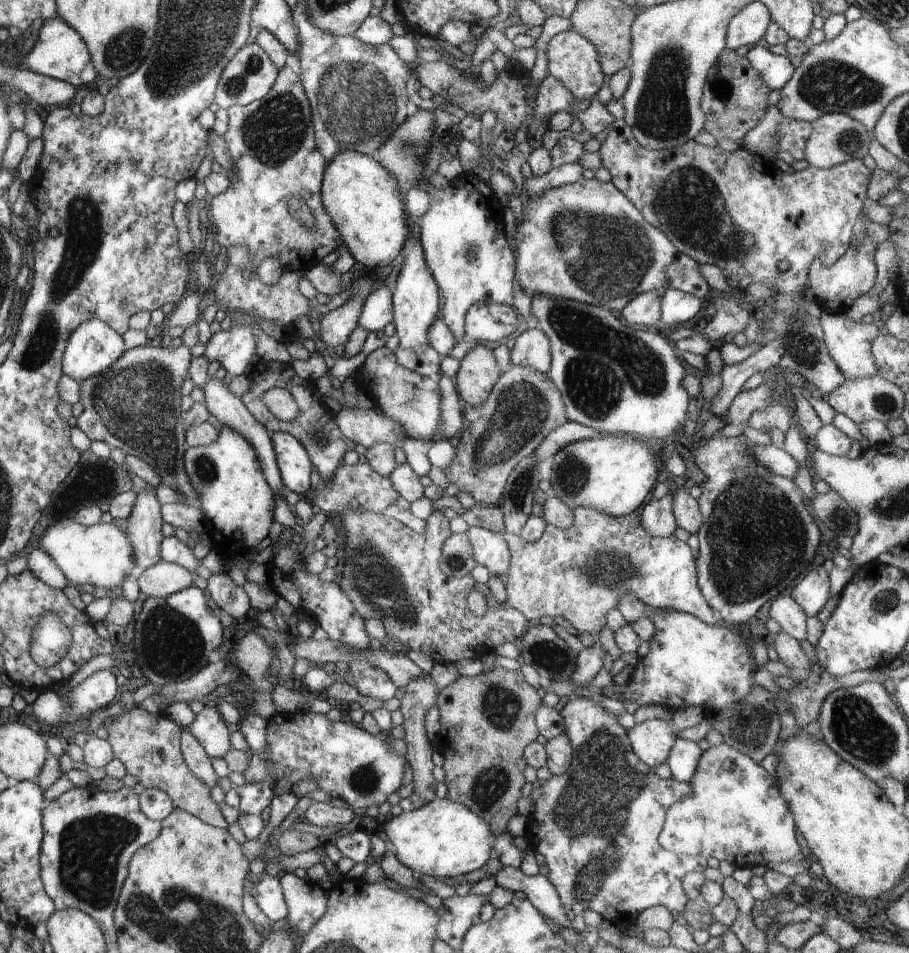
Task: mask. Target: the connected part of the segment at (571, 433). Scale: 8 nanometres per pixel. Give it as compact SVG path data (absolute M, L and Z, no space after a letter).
M568 421L559 428L552 430L552 432L542 440L542 443L538 444L538 448L536 448L530 456L532 456L536 462L542 462L550 456L555 456L558 450L562 450L564 446L572 444L572 442L598 436L602 436L600 431L577 424L573 421Z

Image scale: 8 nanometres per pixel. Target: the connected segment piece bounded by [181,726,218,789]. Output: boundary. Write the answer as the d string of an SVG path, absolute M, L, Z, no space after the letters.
M184 726L181 729L182 756L184 756L184 762L186 762L188 770L198 780L202 780L208 788L212 789L218 777L212 767L210 756L204 751L202 744L194 738L194 734L190 732L189 726Z

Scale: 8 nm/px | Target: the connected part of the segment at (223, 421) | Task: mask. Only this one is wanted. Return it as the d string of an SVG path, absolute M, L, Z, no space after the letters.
M219 373L217 376L213 376L212 378L208 377L204 388L204 395L206 396L206 408L210 410L210 415L212 417L211 421L216 423L219 426L226 426L226 428L234 428L237 432L240 432L242 436L246 438L254 446L254 449L257 452L257 457L261 462L261 468L264 470L265 478L269 481L269 484L272 486L274 490L274 496L280 496L282 492L284 492L284 500L286 500L285 496L285 482L282 481L280 477L280 472L277 466L277 457L276 452L274 451L274 446L272 445L272 438L270 438L270 433L268 430L250 414L250 410L244 406L244 402L242 402L241 398L238 396L234 396L232 392L230 392L230 388L228 388L228 384L224 384L222 379L222 373Z

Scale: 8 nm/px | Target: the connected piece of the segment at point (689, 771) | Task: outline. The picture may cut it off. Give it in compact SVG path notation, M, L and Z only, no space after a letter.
M677 737L672 754L665 762L672 772L673 780L690 784L690 780L694 778L694 774L698 770L698 762L702 758L702 754L702 748L698 743Z

